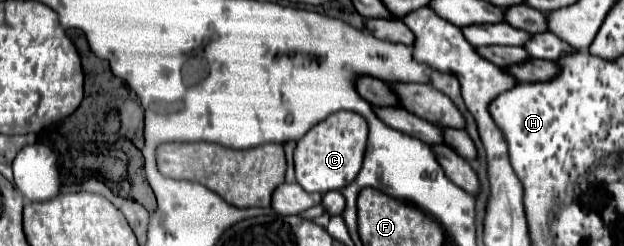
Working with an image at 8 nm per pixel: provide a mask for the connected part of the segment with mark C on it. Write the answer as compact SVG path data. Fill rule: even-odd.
M339 111L329 115L325 121L315 125L311 131L307 131L305 137L297 141L295 147L297 183L307 193L315 193L315 191L327 193L333 189L343 189L345 185L353 183L363 163L367 135L369 135L369 127L363 115L353 111Z

